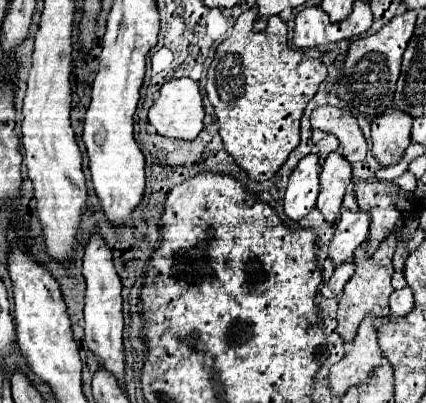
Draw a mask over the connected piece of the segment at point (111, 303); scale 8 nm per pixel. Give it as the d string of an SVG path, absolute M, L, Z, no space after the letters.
M90 235L84 247L82 257L82 275L86 281L86 305L84 305L84 329L86 329L86 345L88 349L102 361L102 367L118 379L124 387L124 347L122 347L122 281L112 263L112 251L100 235Z

